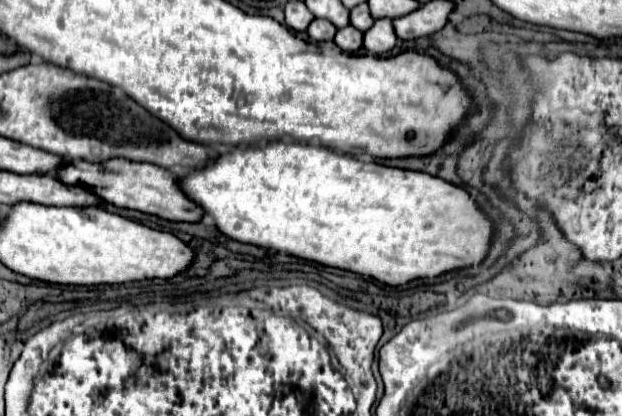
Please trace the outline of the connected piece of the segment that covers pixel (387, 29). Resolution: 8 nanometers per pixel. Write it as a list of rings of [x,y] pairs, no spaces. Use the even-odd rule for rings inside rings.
[[[376,19],[374,25],[364,33],[364,49],[374,55],[384,55],[396,45],[396,33],[390,19]]]

